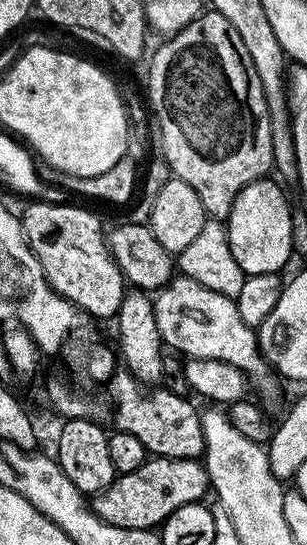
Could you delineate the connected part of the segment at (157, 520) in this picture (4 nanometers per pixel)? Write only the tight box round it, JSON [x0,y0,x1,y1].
[91,456,211,529]

